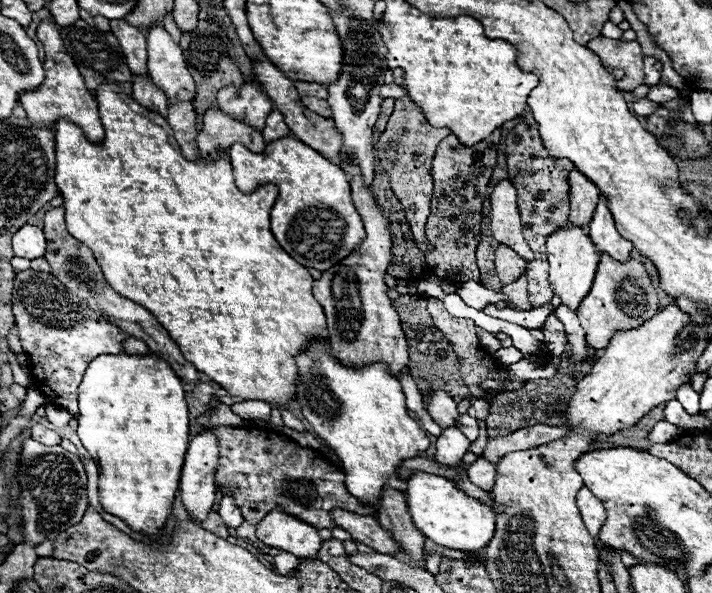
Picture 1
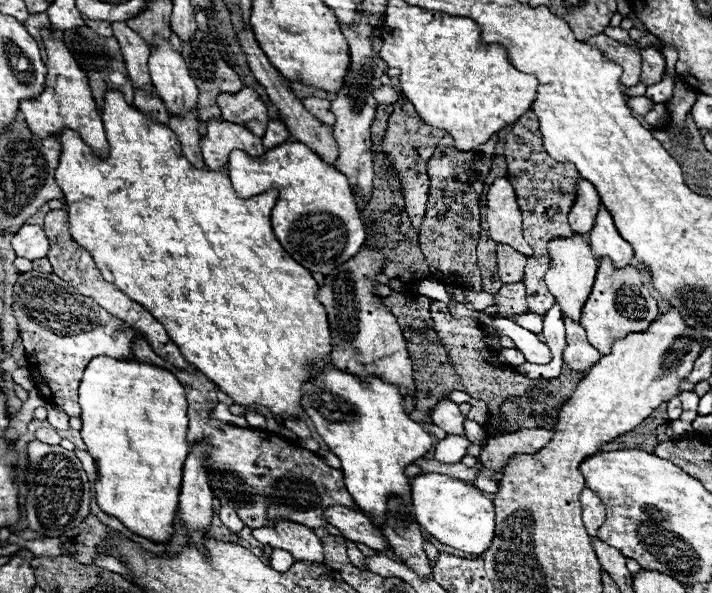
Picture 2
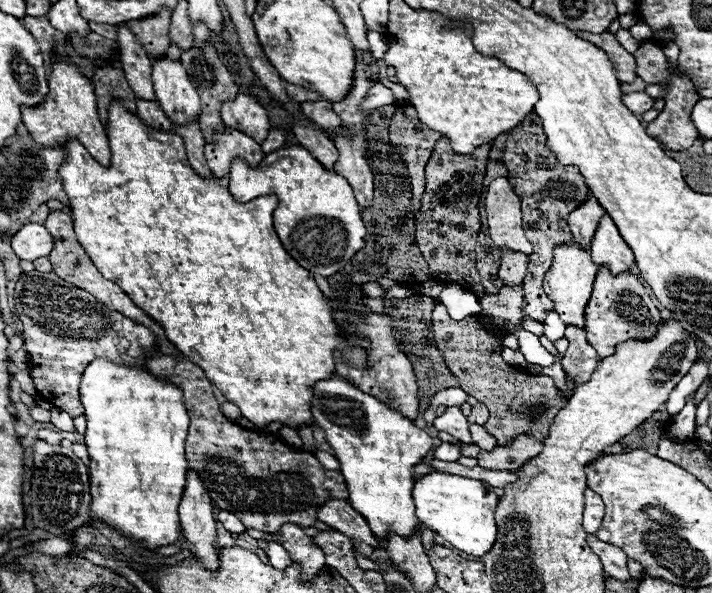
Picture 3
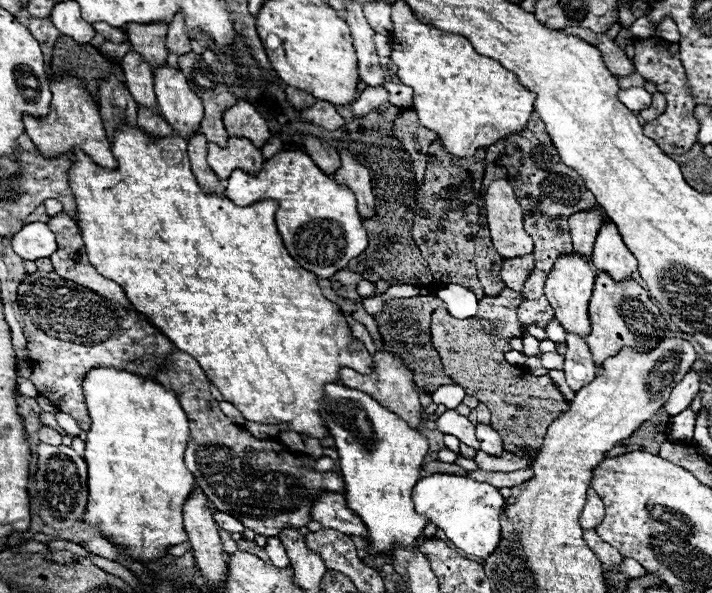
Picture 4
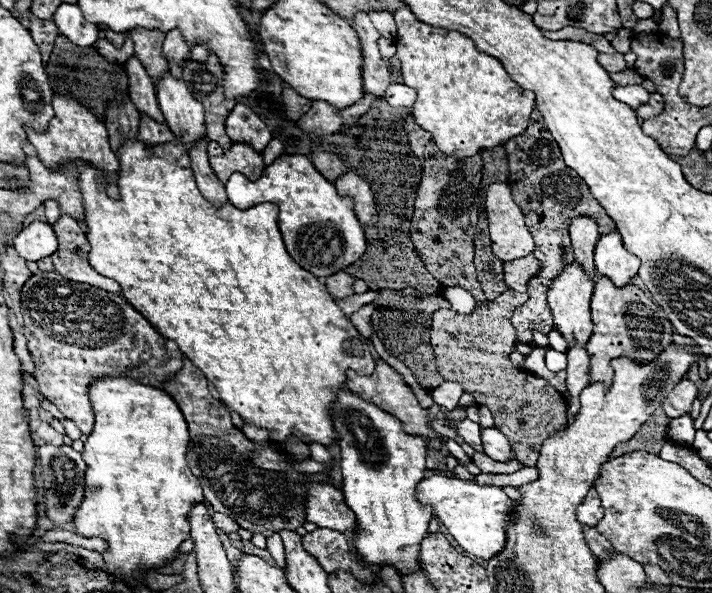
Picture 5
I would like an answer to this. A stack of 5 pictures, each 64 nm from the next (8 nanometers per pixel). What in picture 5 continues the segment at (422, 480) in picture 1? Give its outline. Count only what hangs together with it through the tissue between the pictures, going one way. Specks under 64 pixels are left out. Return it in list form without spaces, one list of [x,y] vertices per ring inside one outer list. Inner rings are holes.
[[[438,474],[424,478],[418,484],[418,500],[422,504],[432,504],[434,516],[448,528],[448,532],[462,546],[462,550],[466,550],[482,560],[490,560],[502,552],[502,548],[506,546],[506,524],[512,520],[512,512],[518,506],[516,500],[508,498],[506,492],[498,486],[478,486],[474,482],[464,482],[460,478],[446,478],[446,476],[438,476]]]

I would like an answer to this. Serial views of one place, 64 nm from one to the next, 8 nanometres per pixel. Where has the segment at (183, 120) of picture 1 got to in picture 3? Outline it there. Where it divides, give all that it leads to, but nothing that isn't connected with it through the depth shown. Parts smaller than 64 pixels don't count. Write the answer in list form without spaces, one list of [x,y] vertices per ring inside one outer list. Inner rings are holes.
[[[194,122],[194,124],[184,126],[184,128],[180,128],[180,126],[172,126],[172,130],[184,138],[186,154],[188,154],[188,162],[190,162],[190,166],[192,166],[202,178],[212,178],[214,174],[212,174],[212,170],[208,168],[206,158],[204,158],[204,144],[206,144],[206,140],[204,140],[204,136],[202,136],[198,124]]]

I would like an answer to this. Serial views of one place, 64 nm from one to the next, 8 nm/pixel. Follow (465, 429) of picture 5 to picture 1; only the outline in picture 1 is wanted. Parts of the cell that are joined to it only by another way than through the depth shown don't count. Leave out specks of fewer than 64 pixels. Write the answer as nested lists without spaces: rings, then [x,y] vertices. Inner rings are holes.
[[[436,390],[436,392],[430,396],[428,414],[430,414],[432,420],[434,420],[436,424],[440,424],[442,428],[452,428],[452,426],[456,426],[456,420],[458,420],[456,402],[454,402],[444,390]]]

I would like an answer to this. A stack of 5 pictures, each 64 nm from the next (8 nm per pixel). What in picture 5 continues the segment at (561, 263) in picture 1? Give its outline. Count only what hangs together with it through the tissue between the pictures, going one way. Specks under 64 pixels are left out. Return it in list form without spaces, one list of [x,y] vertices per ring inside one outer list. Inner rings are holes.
[[[576,262],[568,264],[548,290],[548,304],[554,318],[554,326],[566,338],[568,348],[572,348],[574,344],[586,344],[592,336],[592,318],[590,318],[592,292],[594,292],[594,282],[588,280],[586,272],[582,272],[582,268]]]

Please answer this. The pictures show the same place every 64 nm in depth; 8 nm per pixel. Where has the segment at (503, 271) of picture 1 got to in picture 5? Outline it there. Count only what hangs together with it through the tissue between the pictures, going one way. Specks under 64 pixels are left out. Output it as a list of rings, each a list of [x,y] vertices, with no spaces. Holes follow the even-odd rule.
[[[528,254],[526,258],[520,258],[516,262],[504,264],[504,278],[510,290],[514,292],[526,292],[528,280],[540,274],[540,262],[534,258],[534,254]]]

